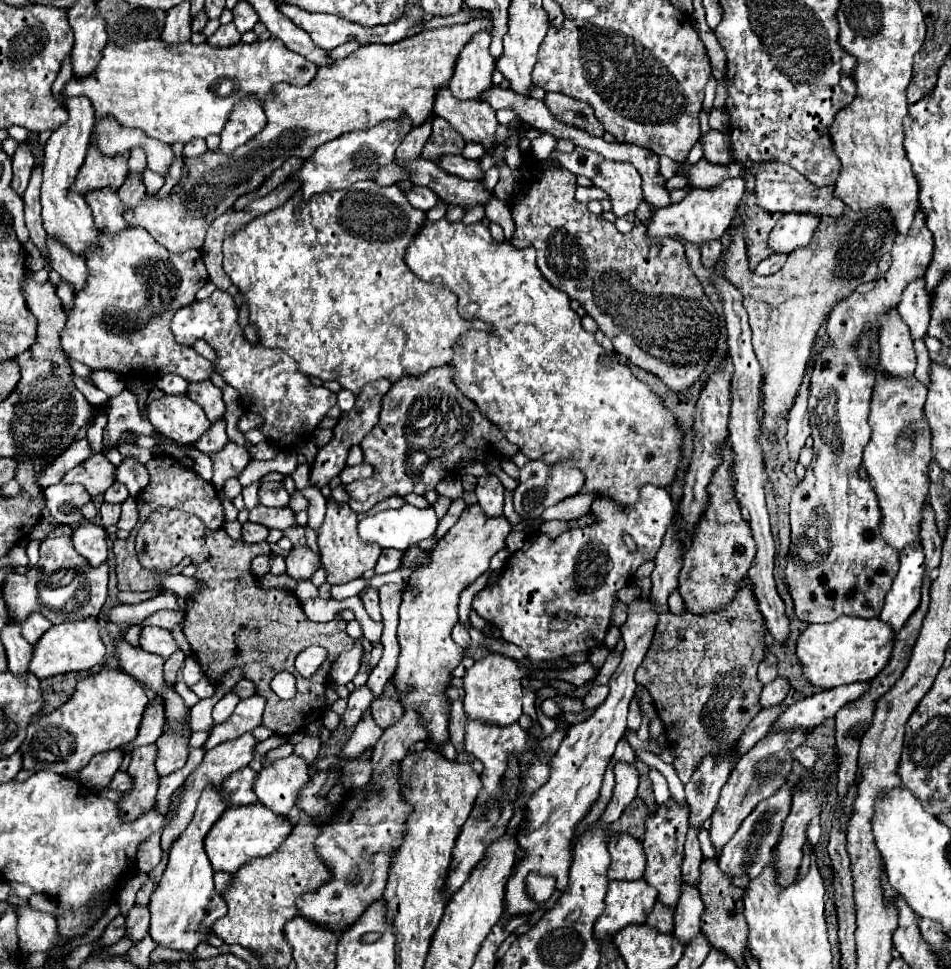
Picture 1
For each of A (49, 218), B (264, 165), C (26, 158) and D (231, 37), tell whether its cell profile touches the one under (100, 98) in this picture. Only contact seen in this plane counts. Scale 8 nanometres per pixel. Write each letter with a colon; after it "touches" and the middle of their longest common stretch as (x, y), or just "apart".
A: touches (88, 100)
B: touches (297, 85)
C: apart
D: touches (223, 46)

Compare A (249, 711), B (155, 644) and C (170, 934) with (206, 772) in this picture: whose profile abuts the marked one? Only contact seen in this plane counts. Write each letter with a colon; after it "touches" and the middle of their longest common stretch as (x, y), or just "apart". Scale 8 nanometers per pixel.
A: touches (228, 740)
B: apart
C: touches (192, 815)

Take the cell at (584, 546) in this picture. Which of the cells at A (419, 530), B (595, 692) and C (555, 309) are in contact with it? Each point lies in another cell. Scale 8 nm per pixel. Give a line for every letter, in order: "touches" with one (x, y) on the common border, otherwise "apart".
A: apart
B: apart
C: touches (637, 494)

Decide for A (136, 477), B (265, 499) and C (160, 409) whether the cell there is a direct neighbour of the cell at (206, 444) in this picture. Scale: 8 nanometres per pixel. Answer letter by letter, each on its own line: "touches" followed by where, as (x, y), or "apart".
A: apart
B: apart
C: touches (203, 434)

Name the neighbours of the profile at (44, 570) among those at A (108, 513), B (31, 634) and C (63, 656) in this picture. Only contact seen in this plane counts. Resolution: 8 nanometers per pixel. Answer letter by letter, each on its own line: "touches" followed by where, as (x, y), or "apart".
A: apart
B: touches (40, 614)
C: touches (75, 619)

